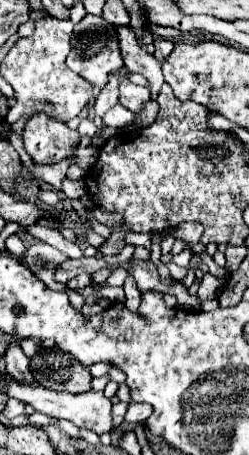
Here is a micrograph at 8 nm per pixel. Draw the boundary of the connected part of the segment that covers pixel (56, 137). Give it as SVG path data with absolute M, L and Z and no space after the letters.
M46 114L30 116L22 132L24 132L24 148L36 164L56 164L56 162L68 158L70 154L76 152L76 144L80 140L76 130L70 130L66 124L52 120Z

